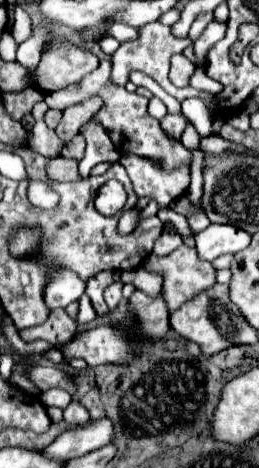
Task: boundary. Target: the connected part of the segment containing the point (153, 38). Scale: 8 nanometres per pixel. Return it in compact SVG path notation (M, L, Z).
M152 22L152 24L146 24L140 28L140 38L138 40L132 40L132 42L124 42L112 56L112 80L120 86L124 86L126 82L130 82L130 72L138 70L138 72L144 72L146 76L150 76L152 80L156 80L170 96L174 96L176 100L186 100L186 98L200 98L206 108L216 114L218 108L216 108L216 100L214 100L214 94L210 92L202 92L202 90L196 90L196 88L176 88L170 78L168 78L168 68L170 68L170 58L172 54L176 52L182 52L186 46L190 46L190 38L174 38L170 34L170 28L168 26L160 26L160 22Z

